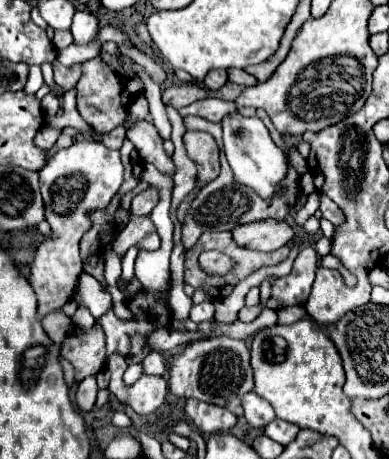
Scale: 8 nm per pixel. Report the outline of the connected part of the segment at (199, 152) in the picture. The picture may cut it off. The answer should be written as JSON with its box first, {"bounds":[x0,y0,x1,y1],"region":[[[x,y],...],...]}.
{"bounds":[176,132,220,224],"region":[[[186,132],[184,134],[184,144],[188,150],[188,156],[194,160],[198,168],[196,176],[196,188],[182,200],[182,204],[176,210],[176,218],[180,224],[184,224],[184,216],[190,210],[192,200],[204,188],[204,184],[212,182],[220,174],[220,162],[218,162],[218,144],[208,132]]]}

